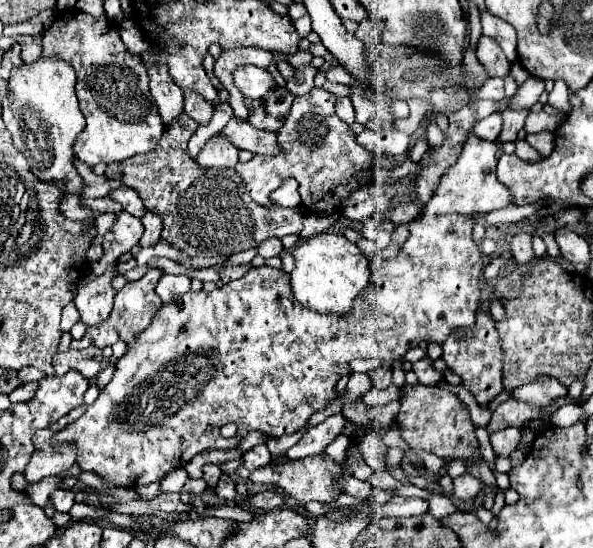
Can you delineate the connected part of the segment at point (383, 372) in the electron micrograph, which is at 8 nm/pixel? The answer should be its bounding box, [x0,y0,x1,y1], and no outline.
[369,366,391,388]

